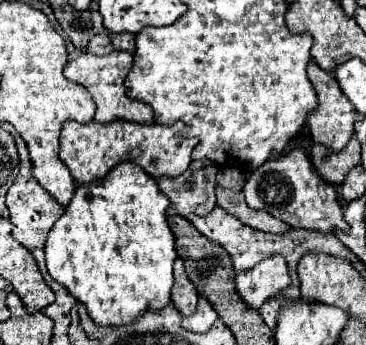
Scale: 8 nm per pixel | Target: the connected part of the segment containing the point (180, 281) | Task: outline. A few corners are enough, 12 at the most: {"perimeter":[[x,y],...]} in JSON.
{"perimeter":[[175,260],[171,300],[183,316],[197,308],[193,284],[183,260]]}

